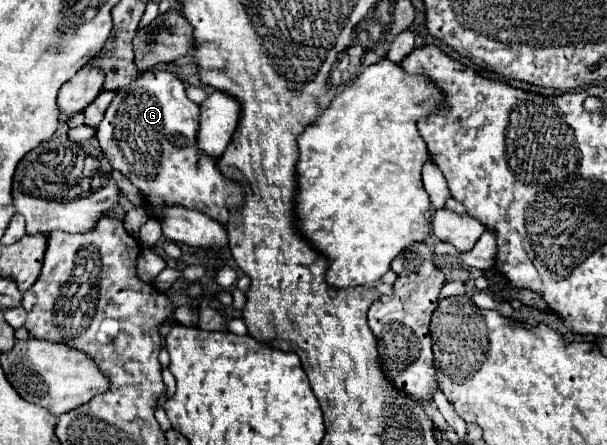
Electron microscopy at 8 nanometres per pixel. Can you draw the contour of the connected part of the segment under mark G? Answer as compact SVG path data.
M155 71L139 75L129 89L121 89L113 103L109 105L103 121L97 129L97 139L101 145L103 155L111 163L113 169L123 173L141 193L147 209L161 213L165 207L181 205L185 209L195 209L211 219L219 221L221 225L227 223L223 219L223 209L239 207L245 203L245 189L239 181L227 179L219 171L219 159L209 157L197 145L197 125L199 125L199 105L187 99L183 81L173 75L171 71Z

